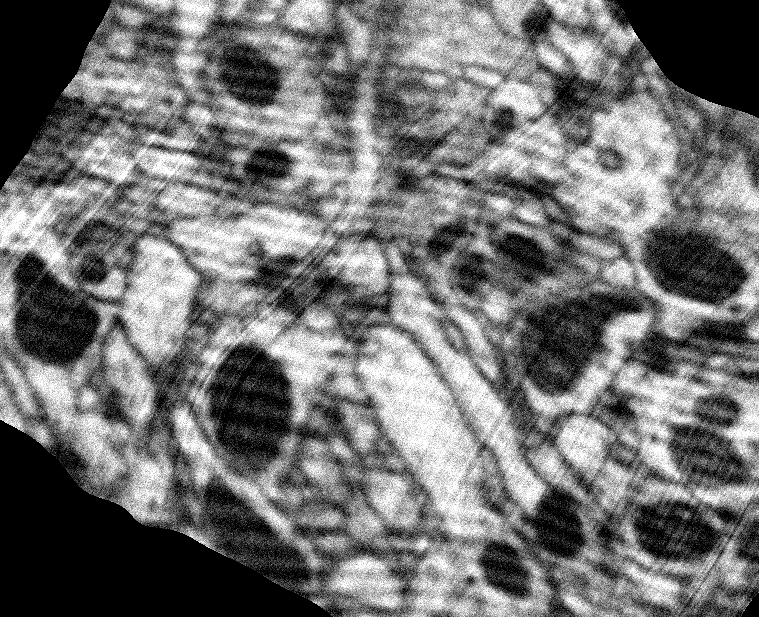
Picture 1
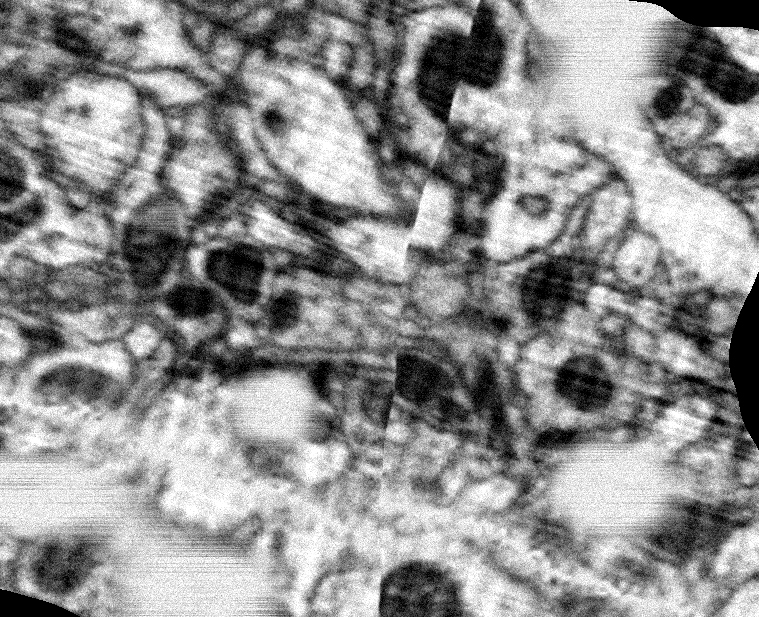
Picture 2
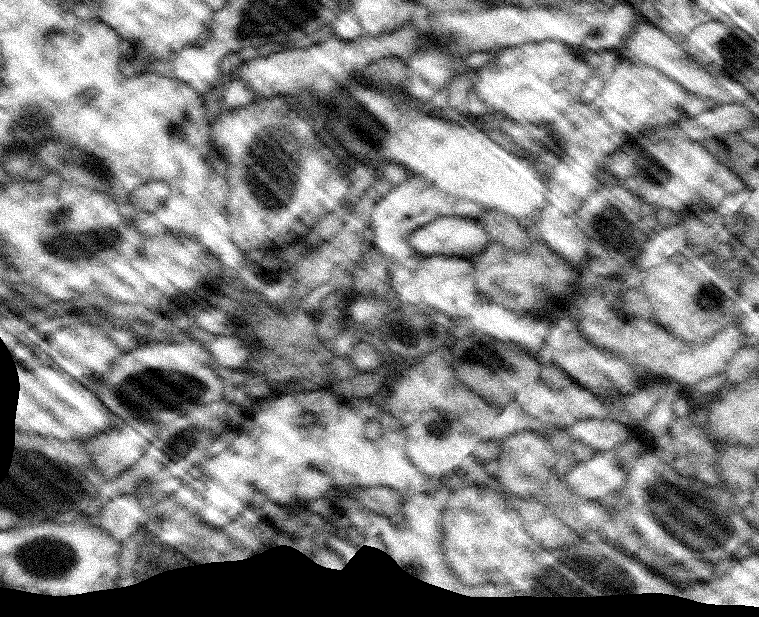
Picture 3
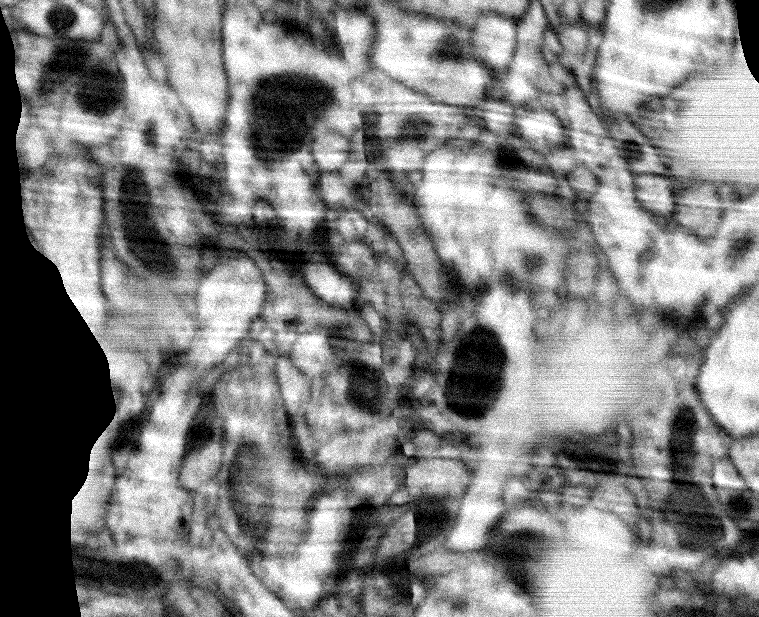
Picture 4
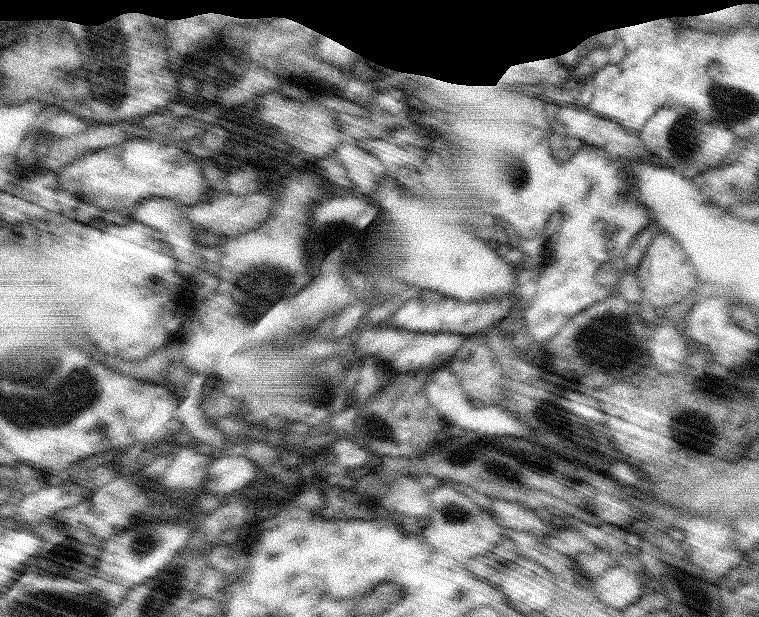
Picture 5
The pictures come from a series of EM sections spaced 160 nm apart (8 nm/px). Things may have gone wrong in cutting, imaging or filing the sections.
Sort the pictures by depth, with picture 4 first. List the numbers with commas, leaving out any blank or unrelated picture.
4, 1, 2, 5, 3

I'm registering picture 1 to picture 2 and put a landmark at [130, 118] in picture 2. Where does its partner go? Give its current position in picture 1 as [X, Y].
[575, 459]

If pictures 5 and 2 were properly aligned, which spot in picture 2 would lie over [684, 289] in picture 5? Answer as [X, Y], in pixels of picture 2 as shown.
[614, 235]

